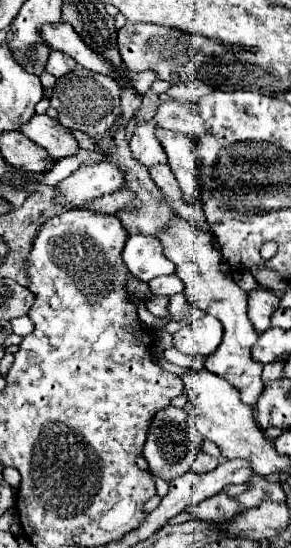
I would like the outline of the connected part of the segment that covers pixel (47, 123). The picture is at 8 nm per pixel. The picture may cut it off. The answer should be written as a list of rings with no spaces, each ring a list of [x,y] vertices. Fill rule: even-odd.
[[[34,114],[28,122],[20,126],[20,132],[42,146],[46,152],[50,152],[50,156],[56,160],[72,156],[78,150],[78,142],[72,132],[46,114]]]

